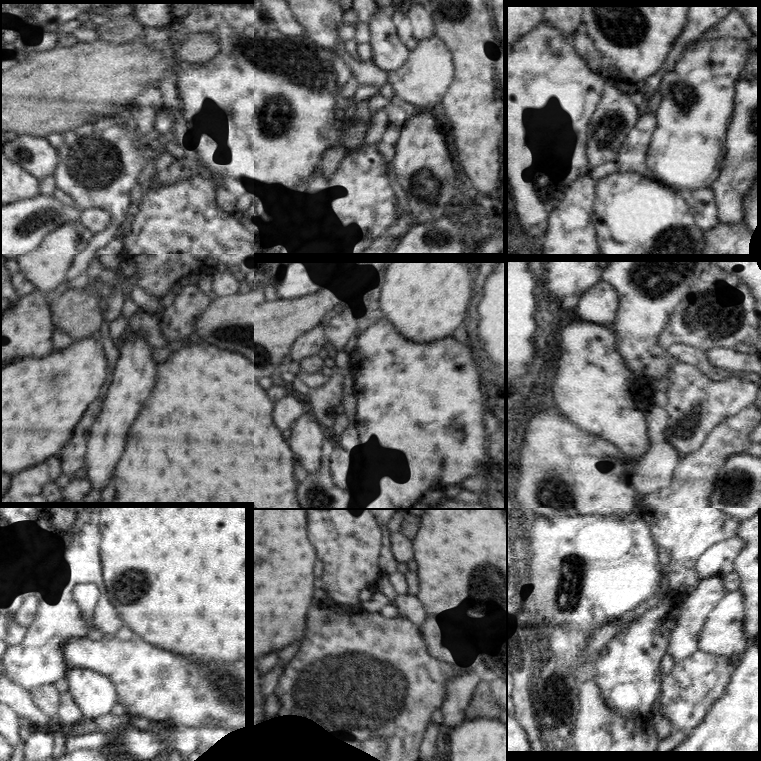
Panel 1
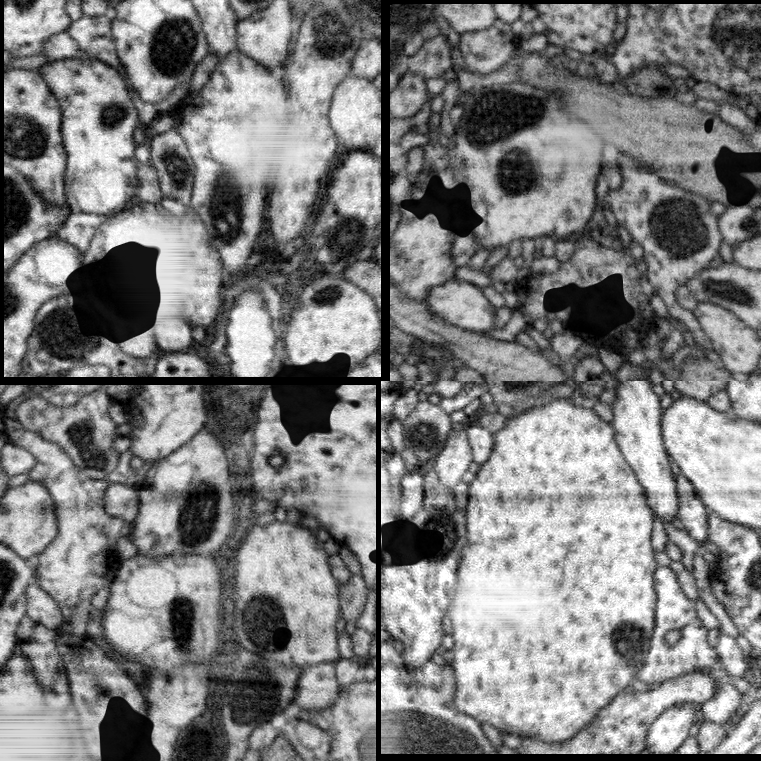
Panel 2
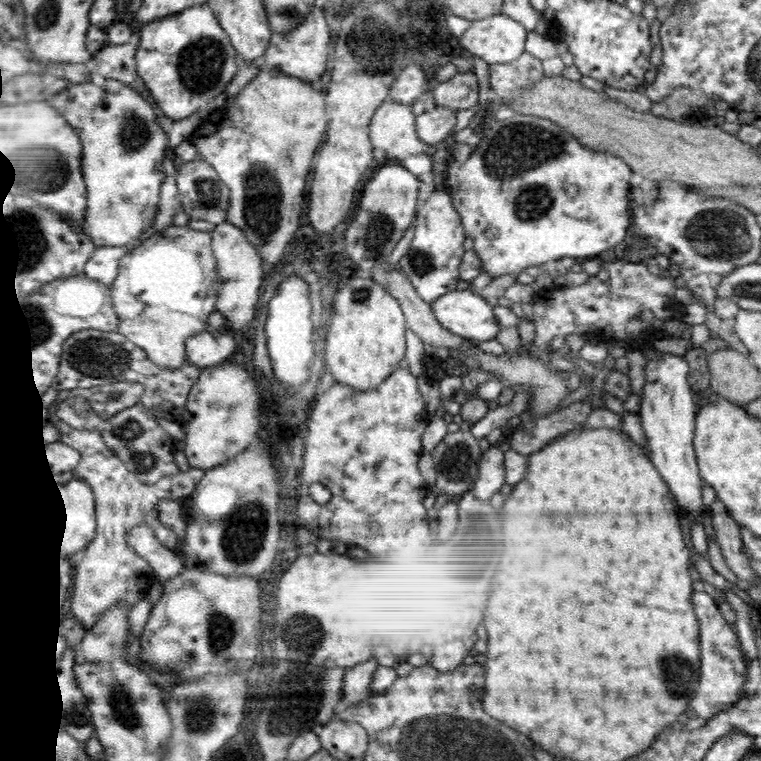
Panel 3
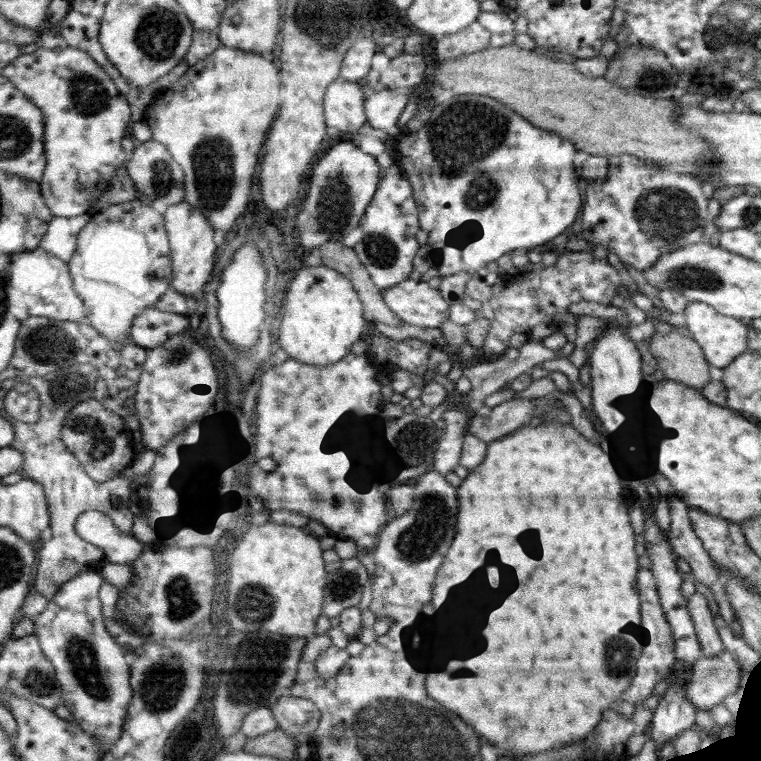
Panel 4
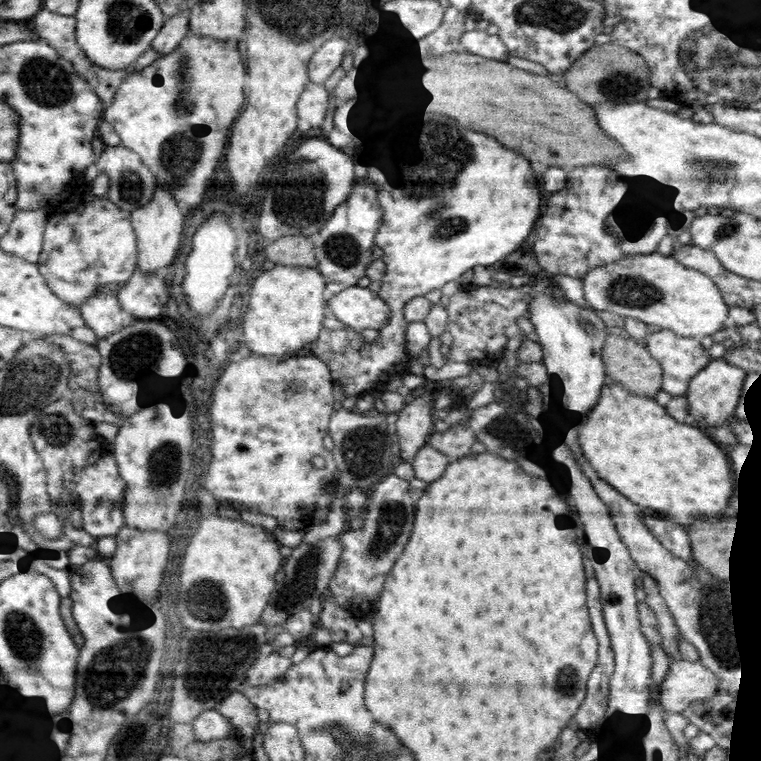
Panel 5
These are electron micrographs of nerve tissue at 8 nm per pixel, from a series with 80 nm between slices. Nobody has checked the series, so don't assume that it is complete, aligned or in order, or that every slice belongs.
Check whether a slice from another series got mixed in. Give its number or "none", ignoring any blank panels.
none

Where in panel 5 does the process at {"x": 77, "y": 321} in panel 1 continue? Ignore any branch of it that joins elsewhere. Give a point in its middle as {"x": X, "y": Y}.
{"x": 627, "y": 362}

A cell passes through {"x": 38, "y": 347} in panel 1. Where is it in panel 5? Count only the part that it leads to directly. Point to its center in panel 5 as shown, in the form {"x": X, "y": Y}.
{"x": 715, "y": 393}

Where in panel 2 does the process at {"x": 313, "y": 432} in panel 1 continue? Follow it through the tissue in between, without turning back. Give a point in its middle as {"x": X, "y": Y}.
{"x": 456, "y": 457}

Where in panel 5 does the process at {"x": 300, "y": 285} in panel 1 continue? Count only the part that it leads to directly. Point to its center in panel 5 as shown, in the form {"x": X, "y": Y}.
{"x": 360, "y": 308}

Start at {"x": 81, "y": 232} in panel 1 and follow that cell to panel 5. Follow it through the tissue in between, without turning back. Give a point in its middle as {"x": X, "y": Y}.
{"x": 683, "y": 358}

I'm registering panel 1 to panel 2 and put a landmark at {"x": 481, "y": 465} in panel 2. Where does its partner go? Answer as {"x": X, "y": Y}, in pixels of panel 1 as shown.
{"x": 279, "y": 432}

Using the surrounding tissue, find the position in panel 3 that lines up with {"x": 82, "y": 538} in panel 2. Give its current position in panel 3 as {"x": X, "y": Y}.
{"x": 122, "y": 544}

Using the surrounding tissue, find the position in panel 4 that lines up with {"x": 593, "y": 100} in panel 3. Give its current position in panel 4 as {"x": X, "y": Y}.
{"x": 545, "y": 72}

